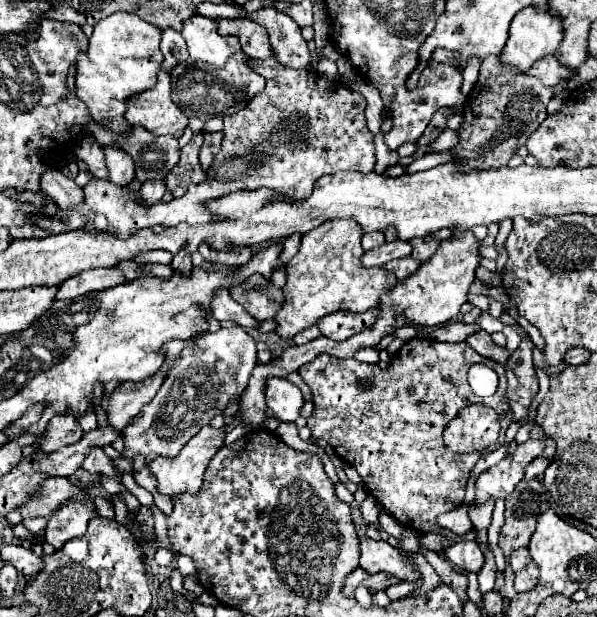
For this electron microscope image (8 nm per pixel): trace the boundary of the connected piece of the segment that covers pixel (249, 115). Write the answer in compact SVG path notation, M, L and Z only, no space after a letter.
M274 57L264 61L248 59L246 65L266 79L266 87L262 93L252 97L242 111L224 117L224 141L220 153L214 157L214 163L208 169L208 181L190 187L180 199L156 203L146 209L136 203L138 193L128 193L124 187L112 185L110 181L94 179L84 187L86 201L78 205L76 211L86 219L90 213L104 213L110 221L108 231L116 235L154 225L200 225L216 219L202 205L212 197L222 197L242 189L252 191L268 187L290 199L302 199L311 195L314 181L318 181L322 175L340 170L360 173L374 171L376 153L372 145L372 133L366 129L364 113L354 113L354 105L358 109L366 107L366 99L360 93L354 95L354 91L350 91L346 85L330 83L310 69L288 69Z

